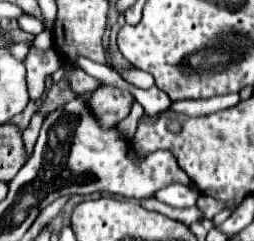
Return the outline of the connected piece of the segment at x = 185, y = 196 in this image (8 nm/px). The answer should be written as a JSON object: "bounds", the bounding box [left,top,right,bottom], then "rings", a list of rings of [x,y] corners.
{"bounds":[155,183,199,209],"rings":[[[169,183],[167,187],[161,187],[155,197],[161,201],[161,203],[167,203],[171,207],[177,207],[177,209],[189,209],[189,207],[195,207],[195,201],[199,197],[197,191],[189,189],[187,185],[179,185],[179,183]]]}

